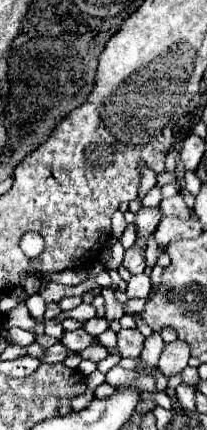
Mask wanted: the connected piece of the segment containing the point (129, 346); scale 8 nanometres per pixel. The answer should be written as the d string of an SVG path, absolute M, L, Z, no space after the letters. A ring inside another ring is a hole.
M121 330L117 334L117 348L123 358L137 358L143 350L145 336L139 330Z

